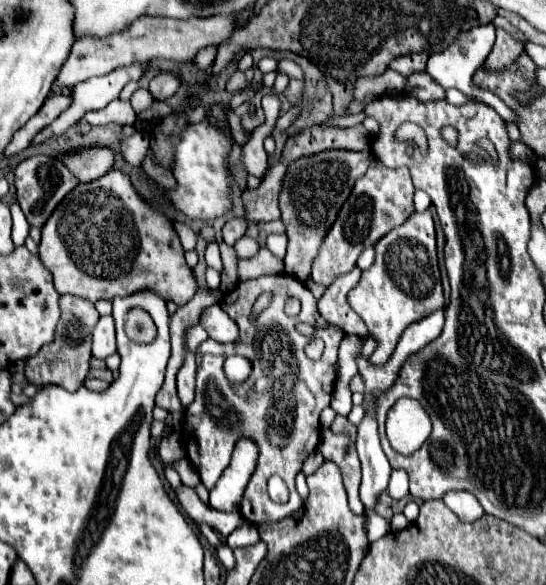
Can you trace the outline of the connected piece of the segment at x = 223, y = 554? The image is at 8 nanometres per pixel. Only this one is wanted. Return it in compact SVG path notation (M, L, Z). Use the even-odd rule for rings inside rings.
M222 545L218 551L218 559L226 569L234 569L234 551L228 545Z

